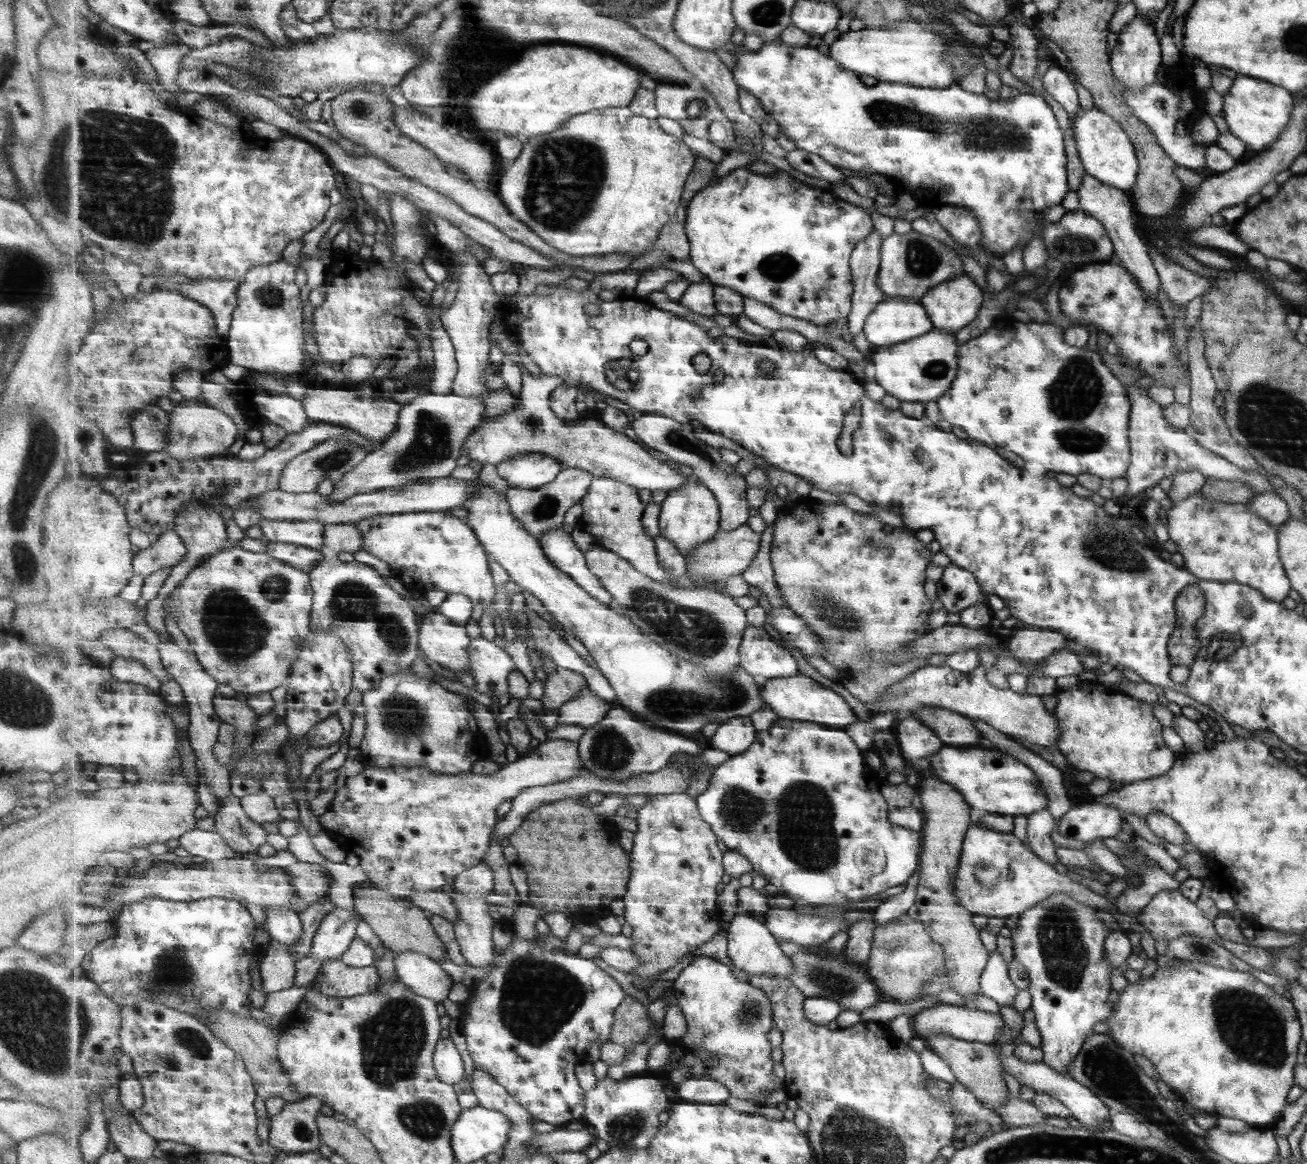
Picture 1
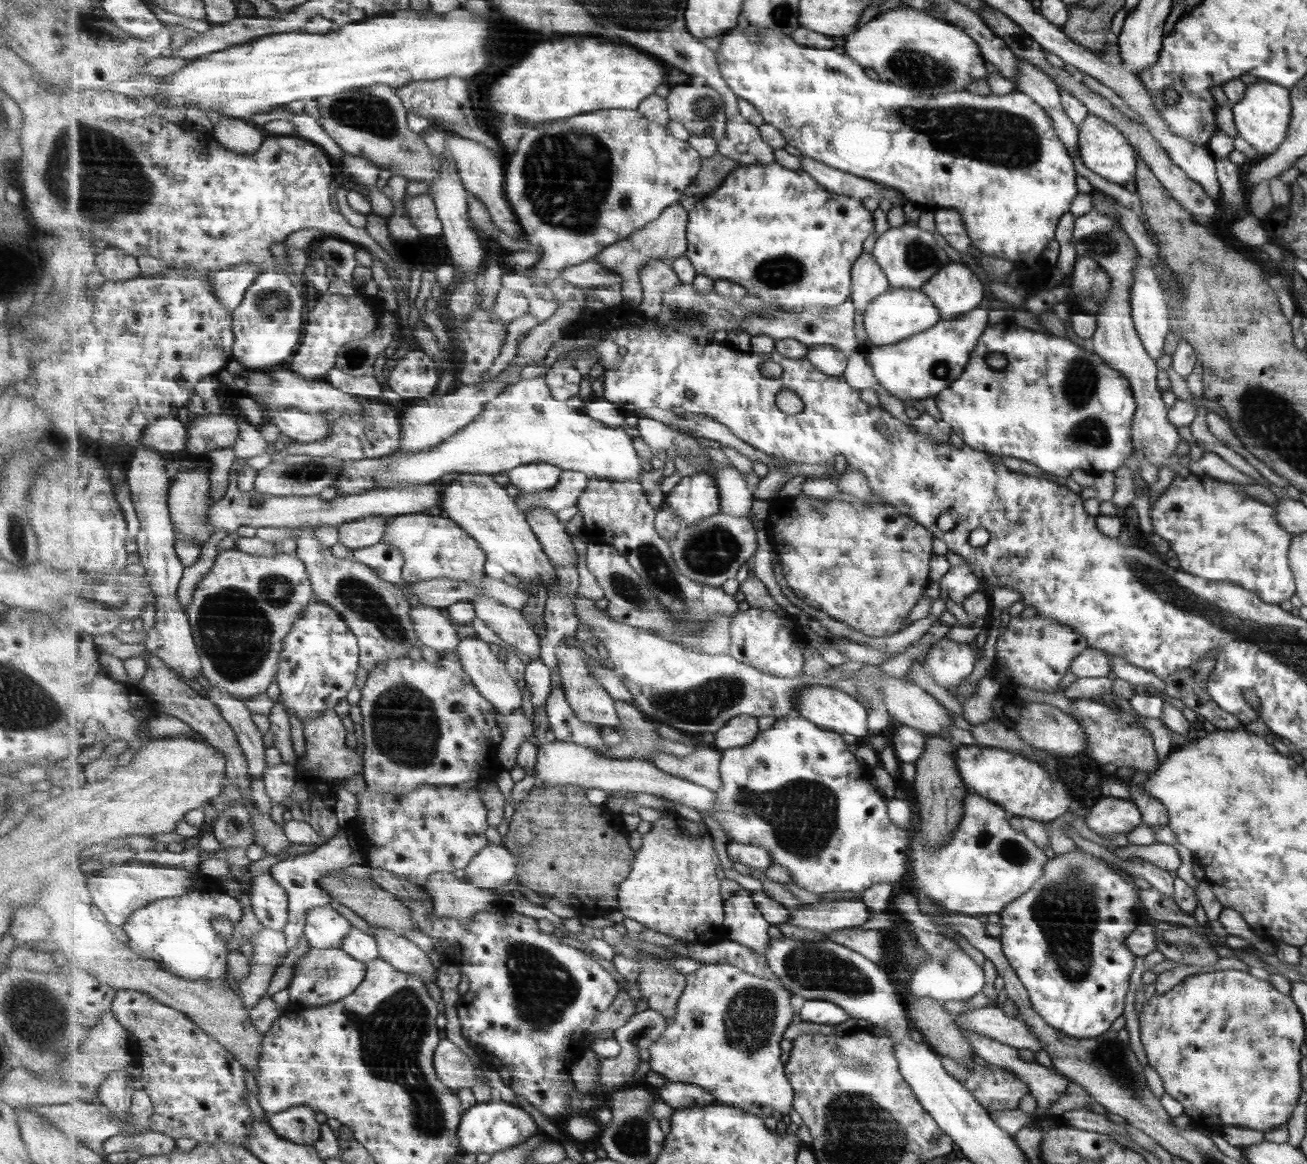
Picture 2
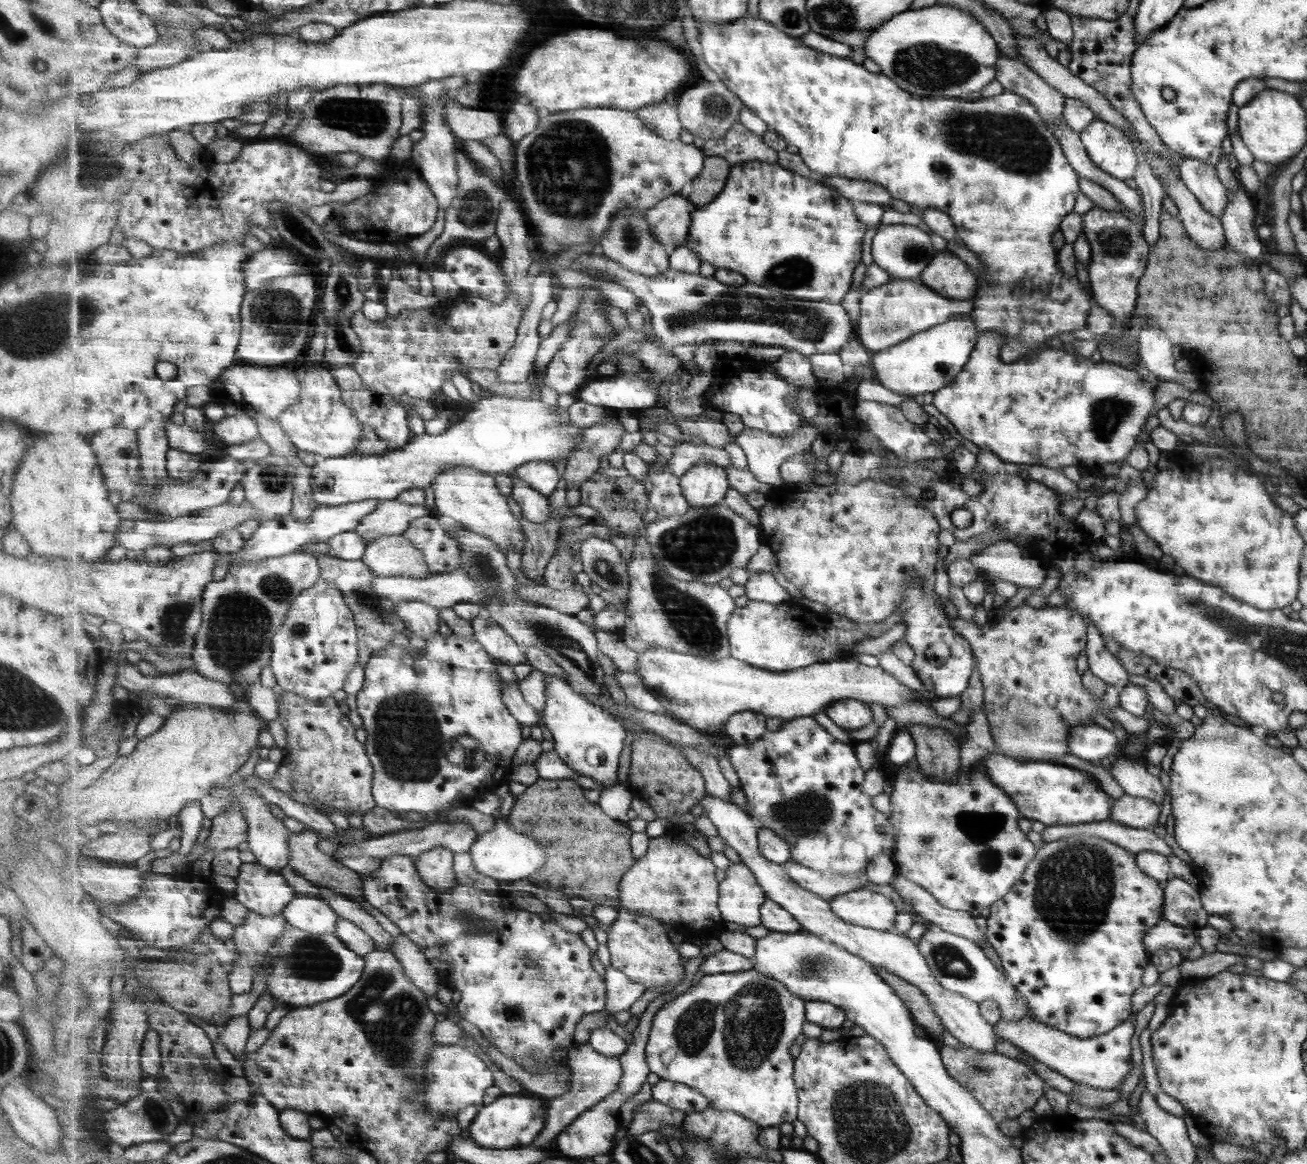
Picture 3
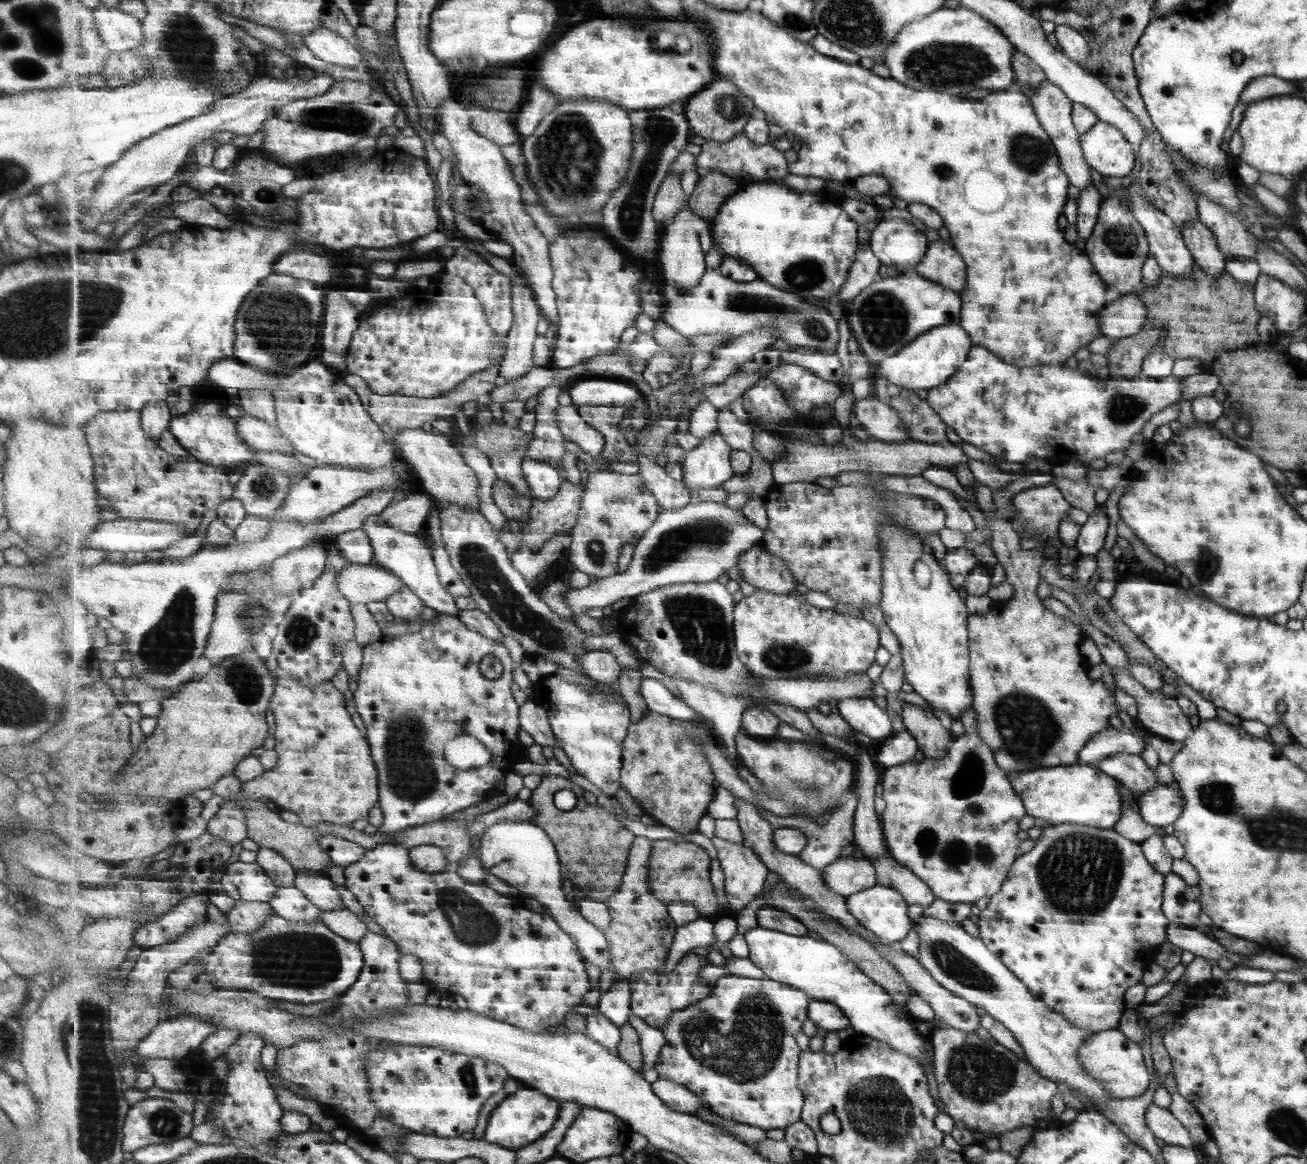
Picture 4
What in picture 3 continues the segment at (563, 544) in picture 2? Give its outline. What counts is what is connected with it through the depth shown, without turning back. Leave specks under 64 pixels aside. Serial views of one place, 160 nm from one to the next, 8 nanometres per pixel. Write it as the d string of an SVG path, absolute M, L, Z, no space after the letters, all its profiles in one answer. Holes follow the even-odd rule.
M516 470L509 472L514 478L513 499L521 507L522 518L526 518L535 524L544 524L552 519L549 499L531 488L516 476Z

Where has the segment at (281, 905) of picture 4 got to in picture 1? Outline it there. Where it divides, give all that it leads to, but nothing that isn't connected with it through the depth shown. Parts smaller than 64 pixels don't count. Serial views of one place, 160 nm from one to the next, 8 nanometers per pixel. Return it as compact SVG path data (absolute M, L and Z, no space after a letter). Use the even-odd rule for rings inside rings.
M357 910L329 912L318 927L311 943L311 953L323 964L341 959L354 941L362 917Z

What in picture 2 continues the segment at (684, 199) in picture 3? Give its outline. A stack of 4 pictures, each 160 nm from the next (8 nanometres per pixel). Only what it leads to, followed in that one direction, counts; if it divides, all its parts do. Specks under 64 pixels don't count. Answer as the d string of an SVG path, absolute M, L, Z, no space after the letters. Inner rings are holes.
M682 203L674 204L643 230L638 230L637 233L630 236L627 240L617 242L602 250L594 259L606 266L609 270L616 272L625 280L623 288L623 305L631 308L637 308L644 297L644 288L640 279L642 268L652 258L665 258L670 263L677 258L686 256L689 241L688 241L688 210Z

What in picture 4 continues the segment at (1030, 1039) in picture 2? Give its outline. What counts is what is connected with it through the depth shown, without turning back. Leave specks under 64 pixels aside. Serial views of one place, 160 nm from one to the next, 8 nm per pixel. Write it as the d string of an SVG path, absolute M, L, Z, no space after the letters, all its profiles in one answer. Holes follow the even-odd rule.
M1117 1029L1093 1033L1080 1044L1080 1048L1076 1050L1076 1057L1079 1058L1080 1066L1088 1071L1088 1077L1095 1078L1112 1098L1133 1098L1141 1095L1147 1089L1151 1078L1143 1065L1139 1045L1129 1041Z

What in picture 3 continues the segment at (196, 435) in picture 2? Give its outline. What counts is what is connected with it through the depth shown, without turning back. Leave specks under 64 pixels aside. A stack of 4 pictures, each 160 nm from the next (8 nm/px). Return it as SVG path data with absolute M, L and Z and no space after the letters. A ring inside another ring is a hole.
M246 410L226 416L223 421L212 424L212 432L224 447L233 447L245 442L258 441L260 428L255 418Z

